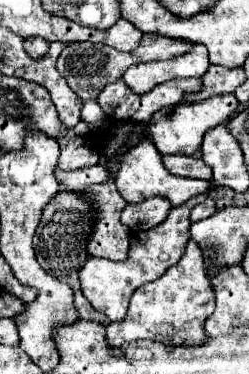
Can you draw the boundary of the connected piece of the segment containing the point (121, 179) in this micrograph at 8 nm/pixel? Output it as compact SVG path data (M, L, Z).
M150 138L142 140L138 146L134 146L132 150L128 150L122 158L122 164L120 164L120 170L116 172L116 186L118 186L118 192L122 194L122 198L130 204L134 202L142 202L150 196L164 196L172 202L172 206L178 206L178 204L184 204L186 200L190 200L192 196L198 196L198 194L204 194L212 184L206 182L206 180L190 180L190 178L180 178L180 176L174 176L170 174L164 164L162 164L162 156L160 152L156 150L154 142Z

